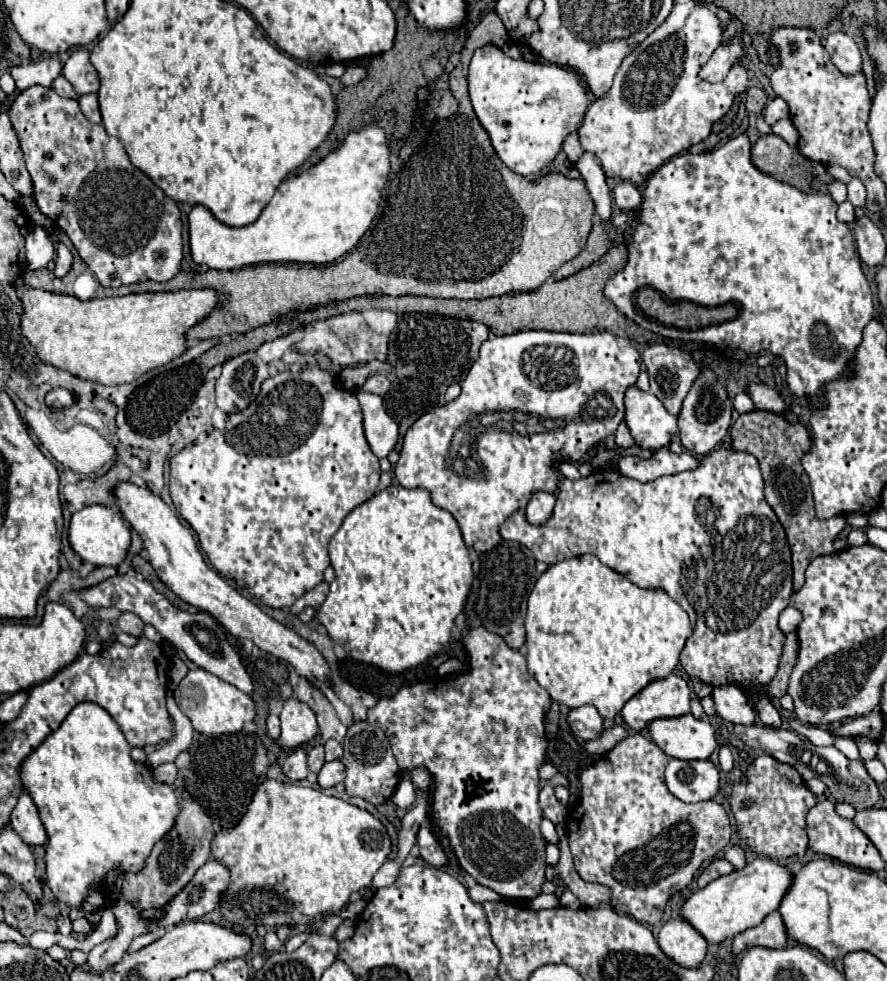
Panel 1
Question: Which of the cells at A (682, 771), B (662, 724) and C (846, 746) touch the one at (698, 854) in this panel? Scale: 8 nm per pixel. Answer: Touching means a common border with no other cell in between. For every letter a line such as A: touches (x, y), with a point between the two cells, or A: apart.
A: touches (675, 795)
B: touches (660, 748)
C: apart

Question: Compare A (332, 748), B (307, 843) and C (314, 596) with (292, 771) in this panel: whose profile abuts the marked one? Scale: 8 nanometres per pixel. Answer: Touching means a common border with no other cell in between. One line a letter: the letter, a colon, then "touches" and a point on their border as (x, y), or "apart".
A: apart
B: touches (293, 781)
C: apart

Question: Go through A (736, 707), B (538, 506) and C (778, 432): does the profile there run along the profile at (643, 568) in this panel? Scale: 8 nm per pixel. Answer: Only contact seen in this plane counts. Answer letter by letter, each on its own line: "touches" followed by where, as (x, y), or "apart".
A: touches (731, 685)
B: touches (548, 518)
C: touches (772, 509)

